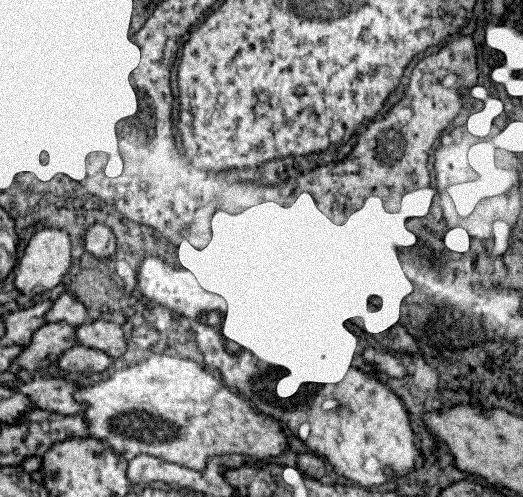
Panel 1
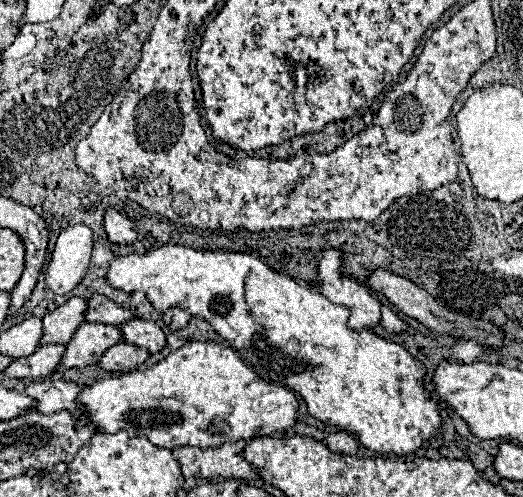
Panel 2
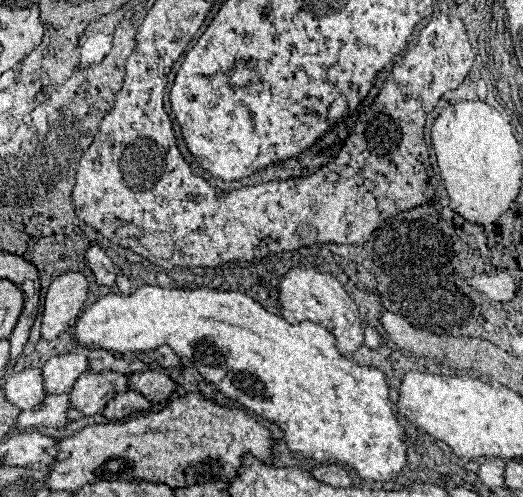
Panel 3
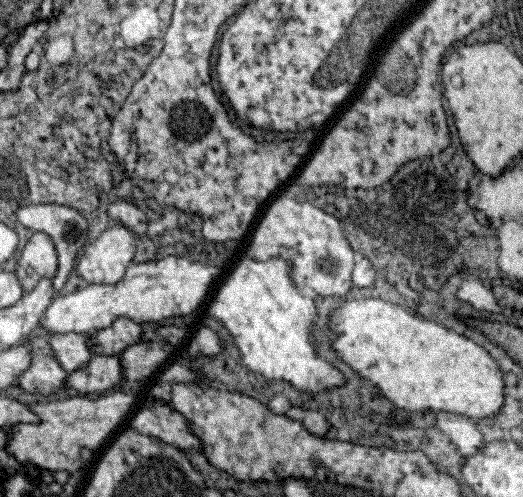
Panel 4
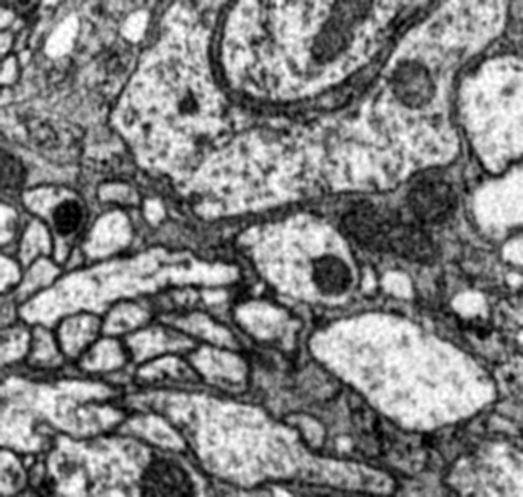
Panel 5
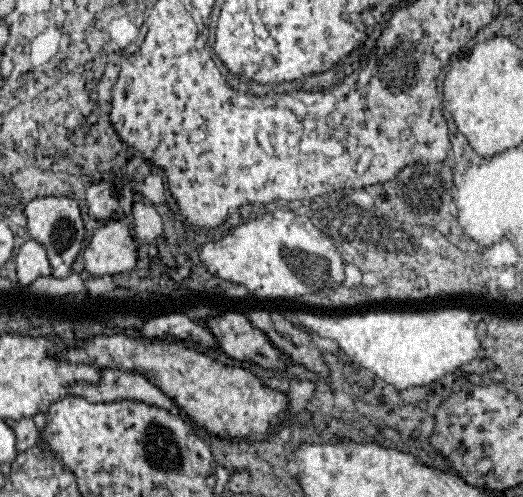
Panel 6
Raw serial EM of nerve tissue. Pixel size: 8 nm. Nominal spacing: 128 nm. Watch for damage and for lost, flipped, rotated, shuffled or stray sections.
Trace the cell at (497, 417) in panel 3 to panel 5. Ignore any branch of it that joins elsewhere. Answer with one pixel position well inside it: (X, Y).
(419, 381)

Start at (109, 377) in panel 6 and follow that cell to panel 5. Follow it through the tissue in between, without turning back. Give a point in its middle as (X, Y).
(155, 429)

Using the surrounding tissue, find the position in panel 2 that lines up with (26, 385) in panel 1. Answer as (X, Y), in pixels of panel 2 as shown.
(57, 388)

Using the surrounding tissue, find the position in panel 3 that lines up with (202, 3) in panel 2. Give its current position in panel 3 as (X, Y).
(170, 47)

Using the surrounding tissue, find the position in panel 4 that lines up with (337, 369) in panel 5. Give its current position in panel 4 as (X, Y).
(325, 352)

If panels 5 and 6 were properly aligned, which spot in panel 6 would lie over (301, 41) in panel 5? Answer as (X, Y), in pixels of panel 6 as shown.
(289, 34)

